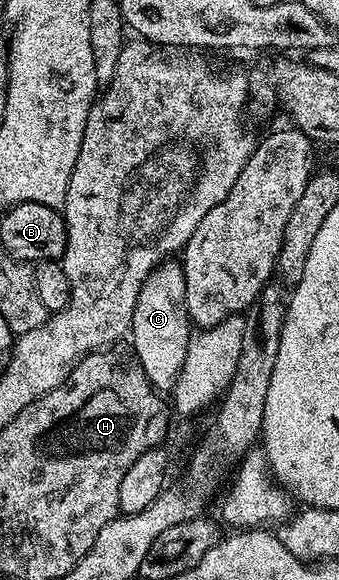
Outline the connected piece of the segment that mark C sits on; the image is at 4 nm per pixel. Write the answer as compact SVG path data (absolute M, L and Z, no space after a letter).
M165 260L146 276L138 292L138 304L134 304L134 316L130 331L131 349L142 364L142 372L150 384L161 392L173 389L182 372L187 346L194 333L194 327L186 308L186 276L179 261Z

